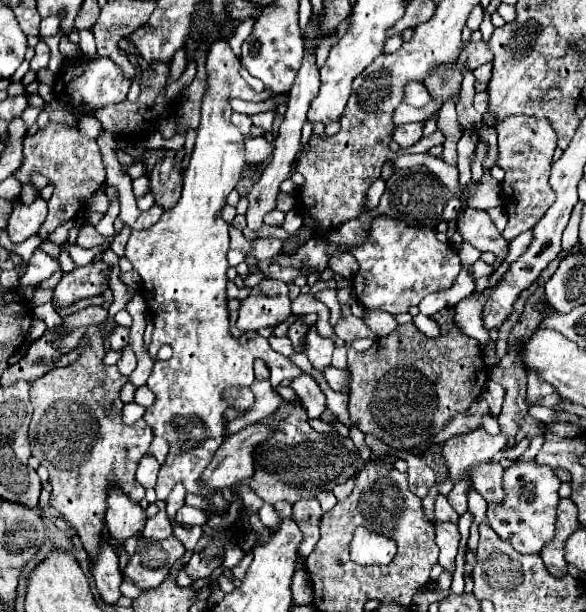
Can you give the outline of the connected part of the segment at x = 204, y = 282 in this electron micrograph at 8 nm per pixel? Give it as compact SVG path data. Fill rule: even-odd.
M217 39L217 41L211 45L211 49L209 49L209 55L207 55L207 79L209 79L209 93L205 95L203 105L201 105L201 125L197 127L195 149L193 149L191 163L189 163L189 167L187 167L187 171L185 171L185 177L183 177L183 193L181 193L181 199L177 201L175 207L171 207L169 211L165 211L165 213L161 215L161 219L159 219L151 229L147 229L147 231L133 231L133 233L131 233L129 243L127 243L127 249L125 249L125 257L133 263L133 269L141 275L141 281L143 281L143 291L141 291L141 295L145 297L145 301L147 301L147 305L149 305L149 311L151 311L151 315L153 315L153 323L155 323L153 337L151 337L151 343L149 343L149 355L155 357L161 345L169 345L169 347L173 349L173 357L171 357L171 359L167 359L167 361L157 361L157 363L155 363L155 369L153 369L153 373L151 373L151 377L149 377L149 381L147 381L149 389L155 393L155 403L147 409L147 413L145 413L145 421L147 421L149 427L153 429L153 435L157 435L157 437L165 437L165 439L171 443L169 455L167 455L167 459L165 459L165 463L161 465L161 471L159 471L159 479L157 479L157 487L155 487L157 497L159 497L159 499L167 499L167 495L171 493L173 485L175 485L175 483L183 483L187 491L201 495L203 499L207 499L207 501L213 503L215 507L227 507L227 501L223 499L223 495L213 495L211 491L205 491L205 487L201 487L201 483L199 483L199 475L201 475L201 471L211 463L213 453L217 451L217 447L219 447L221 441L223 441L223 429L225 429L225 417L223 417L223 411L229 409L227 401L223 401L223 397L221 397L223 391L225 391L227 387L249 387L249 385L253 383L253 361L258 358L262 359L268 365L270 370L270 382L273 387L279 385L284 379L294 379L298 377L302 373L302 370L293 364L289 358L274 352L271 349L268 340L261 335L258 335L254 340L247 341L245 345L241 345L241 343L239 343L239 341L229 333L227 287L225 287L225 285L227 285L227 269L229 269L229 265L227 265L227 251L229 251L229 225L221 219L221 209L225 207L227 195L229 195L229 191L237 185L237 181L239 181L239 177L241 177L241 173L243 173L243 169L245 169L247 163L245 163L245 149L243 149L241 133L239 133L239 129L237 129L237 127L231 123L231 119L229 119L233 111L231 111L227 99L229 99L229 97L241 97L243 99L249 98L248 100L258 103L271 98L273 93L266 88L260 94L256 93L251 89L251 87L249 87L249 85L247 85L247 83L245 83L245 81L243 81L243 77L239 75L239 59L233 55L233 51L231 51L231 47L227 45L225 39Z

